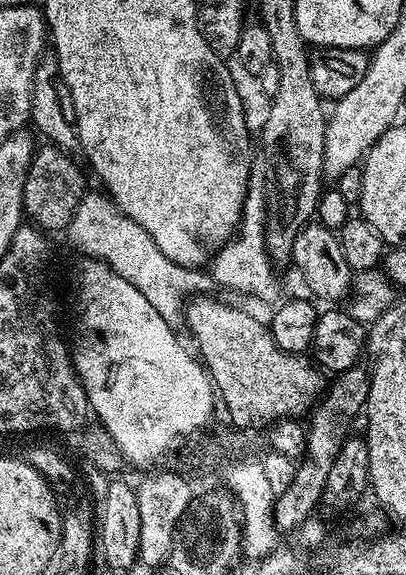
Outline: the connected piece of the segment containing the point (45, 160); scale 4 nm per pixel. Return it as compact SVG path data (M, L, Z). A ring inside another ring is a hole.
M48 143L42 146L42 149L40 146L34 152L33 162L27 171L27 179L23 183L24 216L42 231L50 231L49 229L65 231L68 230L71 219L87 192L86 170L84 168L81 170L76 159L66 150Z

